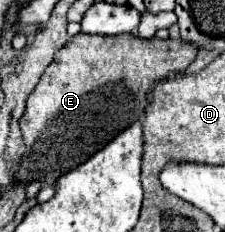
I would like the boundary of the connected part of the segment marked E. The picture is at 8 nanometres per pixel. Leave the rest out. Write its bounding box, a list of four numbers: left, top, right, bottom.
[20,34,198,186]

